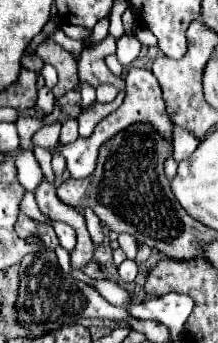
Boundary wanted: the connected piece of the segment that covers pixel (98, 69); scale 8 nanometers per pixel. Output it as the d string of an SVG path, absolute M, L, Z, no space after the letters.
M109 34L103 42L97 46L89 46L81 52L79 58L79 78L81 82L89 82L91 86L101 86L101 84L113 84L117 90L125 88L123 78L113 76L111 70L105 66L105 56L115 52L115 38Z

